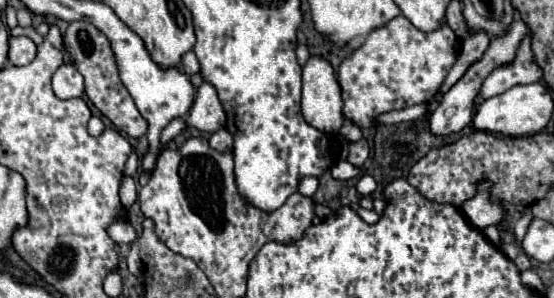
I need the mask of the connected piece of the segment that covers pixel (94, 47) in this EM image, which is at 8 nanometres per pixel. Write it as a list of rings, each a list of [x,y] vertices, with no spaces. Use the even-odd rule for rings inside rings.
[[[79,20],[79,22],[71,22],[69,24],[69,28],[65,30],[65,36],[63,36],[63,42],[65,42],[65,50],[69,52],[69,58],[71,58],[73,66],[85,78],[85,94],[87,94],[87,98],[97,106],[97,110],[103,116],[107,116],[117,126],[117,130],[125,132],[131,138],[141,138],[147,132],[149,124],[139,114],[133,98],[129,96],[127,88],[119,80],[117,64],[115,64],[115,58],[113,58],[113,52],[111,52],[107,36],[103,32],[99,32],[93,24]]]

